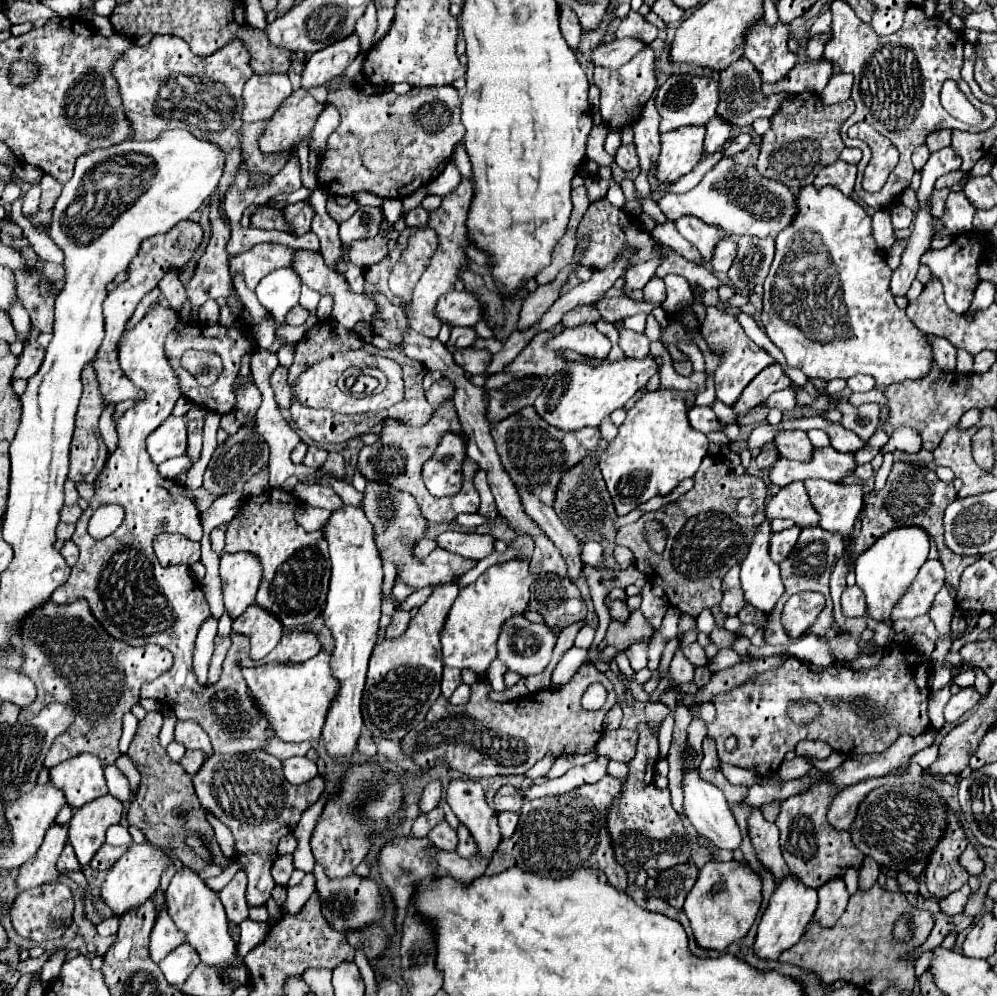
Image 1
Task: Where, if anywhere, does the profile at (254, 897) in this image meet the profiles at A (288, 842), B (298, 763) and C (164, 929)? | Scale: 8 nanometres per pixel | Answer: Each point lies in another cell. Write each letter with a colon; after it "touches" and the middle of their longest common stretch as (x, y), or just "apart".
A: touches (279, 840)
B: touches (295, 784)
C: apart

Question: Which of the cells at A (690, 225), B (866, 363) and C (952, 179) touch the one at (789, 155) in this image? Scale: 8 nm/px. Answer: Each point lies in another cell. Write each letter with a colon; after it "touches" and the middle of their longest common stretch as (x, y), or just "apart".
A: apart
B: touches (803, 186)
C: apart

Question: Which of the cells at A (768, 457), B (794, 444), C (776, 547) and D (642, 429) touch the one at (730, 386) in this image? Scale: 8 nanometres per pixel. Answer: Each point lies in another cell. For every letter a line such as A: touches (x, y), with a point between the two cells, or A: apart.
A: apart
B: apart
C: apart
D: apart

